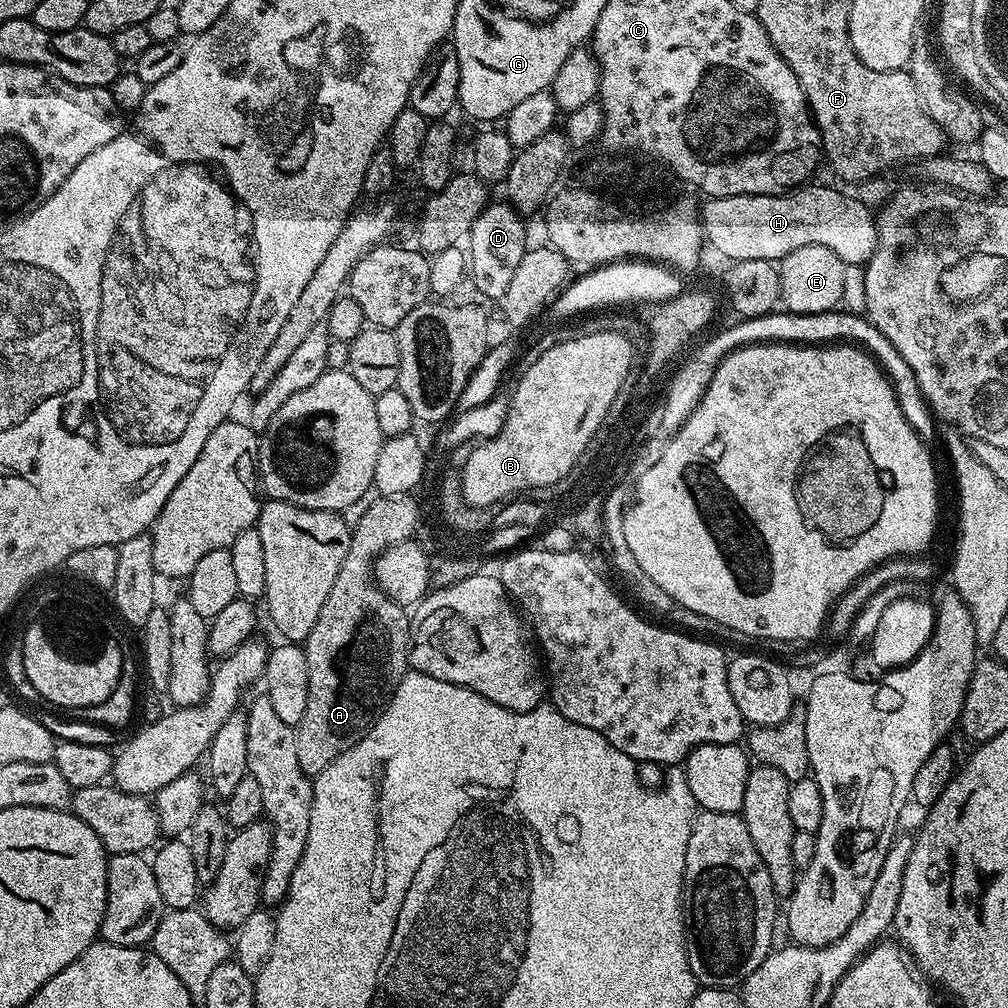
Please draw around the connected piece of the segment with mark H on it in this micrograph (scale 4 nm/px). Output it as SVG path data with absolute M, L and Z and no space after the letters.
M824 184L801 186L782 196L722 196L708 198L703 202L702 223L705 241L716 252L721 252L728 262L740 260L780 261L790 250L798 250L798 246L817 244L826 246L826 250L834 250L845 266L868 263L876 248L876 221L873 209L854 198L844 197L839 187L827 188Z

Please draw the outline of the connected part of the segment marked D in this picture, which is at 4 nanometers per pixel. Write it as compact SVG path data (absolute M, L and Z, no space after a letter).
M492 202L485 205L483 211L472 224L468 235L468 243L470 242L470 250L468 248L470 280L472 276L475 288L490 300L498 302L504 298L518 264L528 249L526 228L523 223L525 224L523 217L510 204Z

